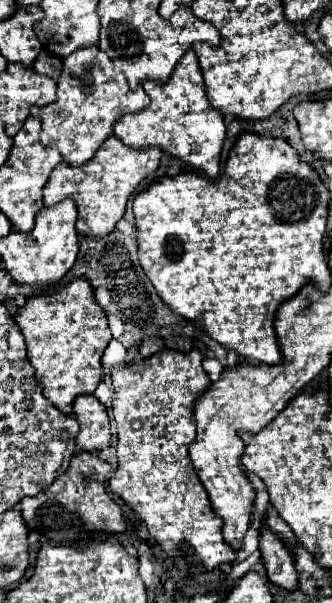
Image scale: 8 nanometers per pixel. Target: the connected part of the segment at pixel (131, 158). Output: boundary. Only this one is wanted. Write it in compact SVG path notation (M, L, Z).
M115 135L107 137L105 143L99 147L99 151L93 155L91 161L81 165L81 169L69 169L69 165L61 163L49 177L45 189L43 189L43 203L53 207L63 199L73 199L79 211L77 219L77 233L91 239L107 237L117 221L125 213L127 199L135 191L135 187L151 177L155 169L159 167L161 149L129 149L123 145Z

